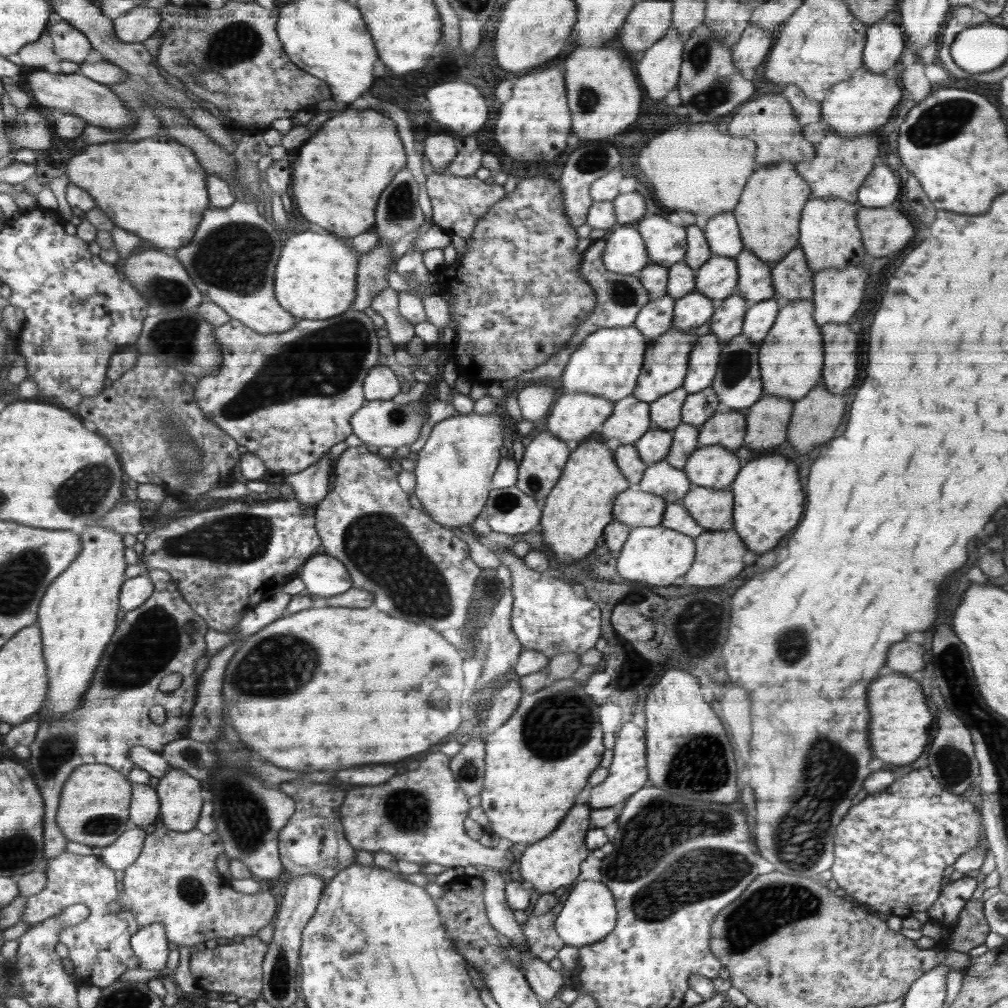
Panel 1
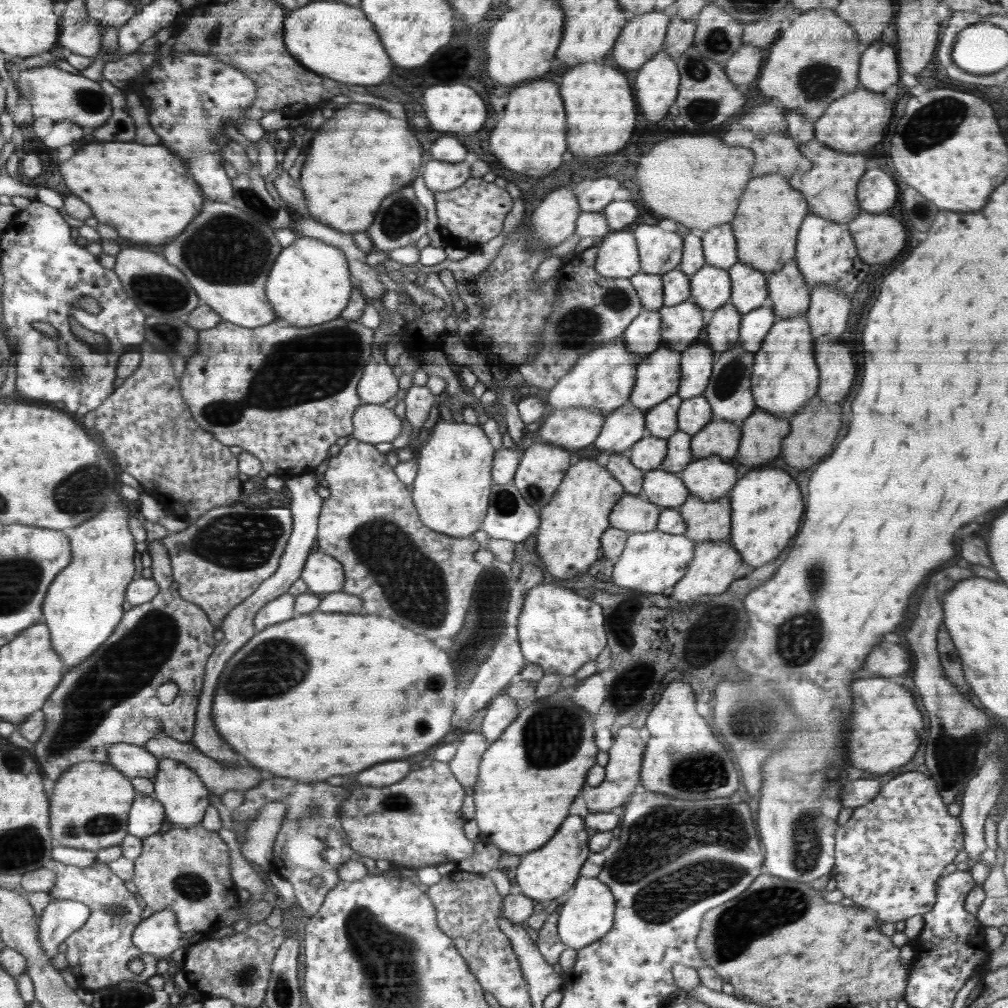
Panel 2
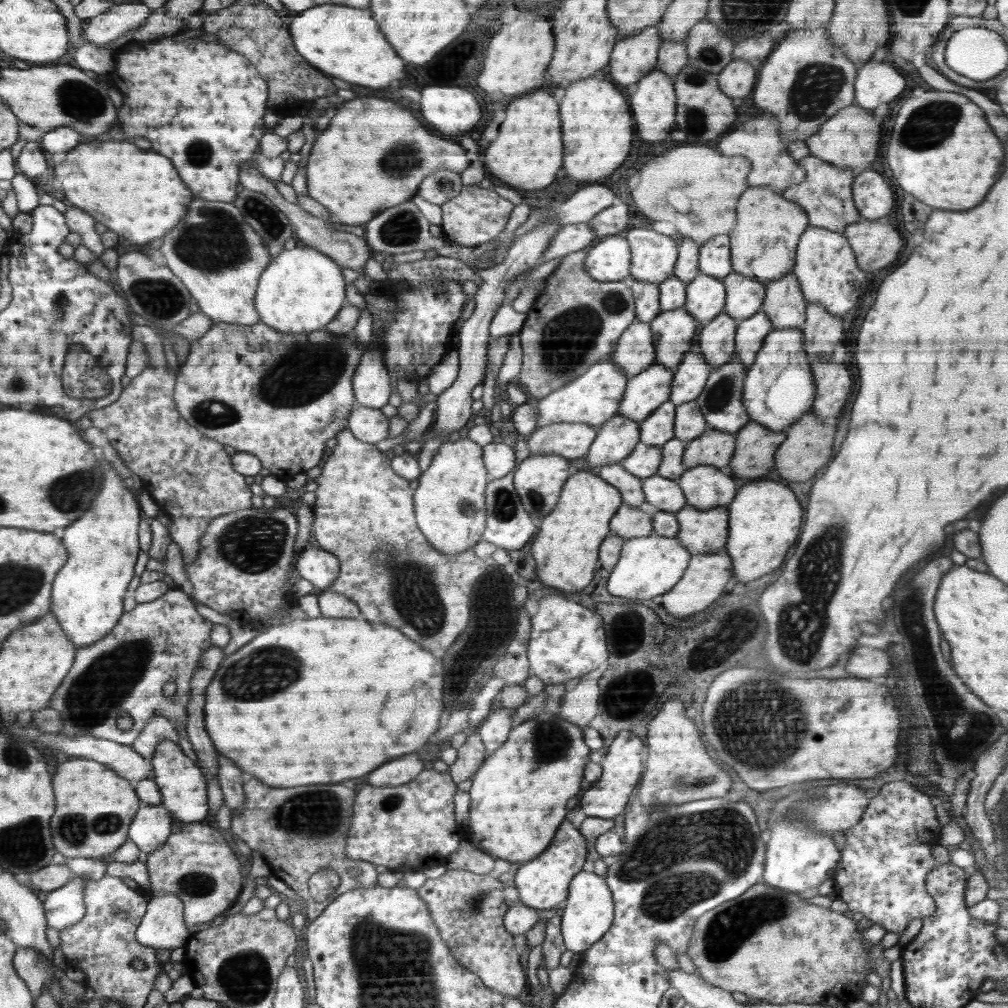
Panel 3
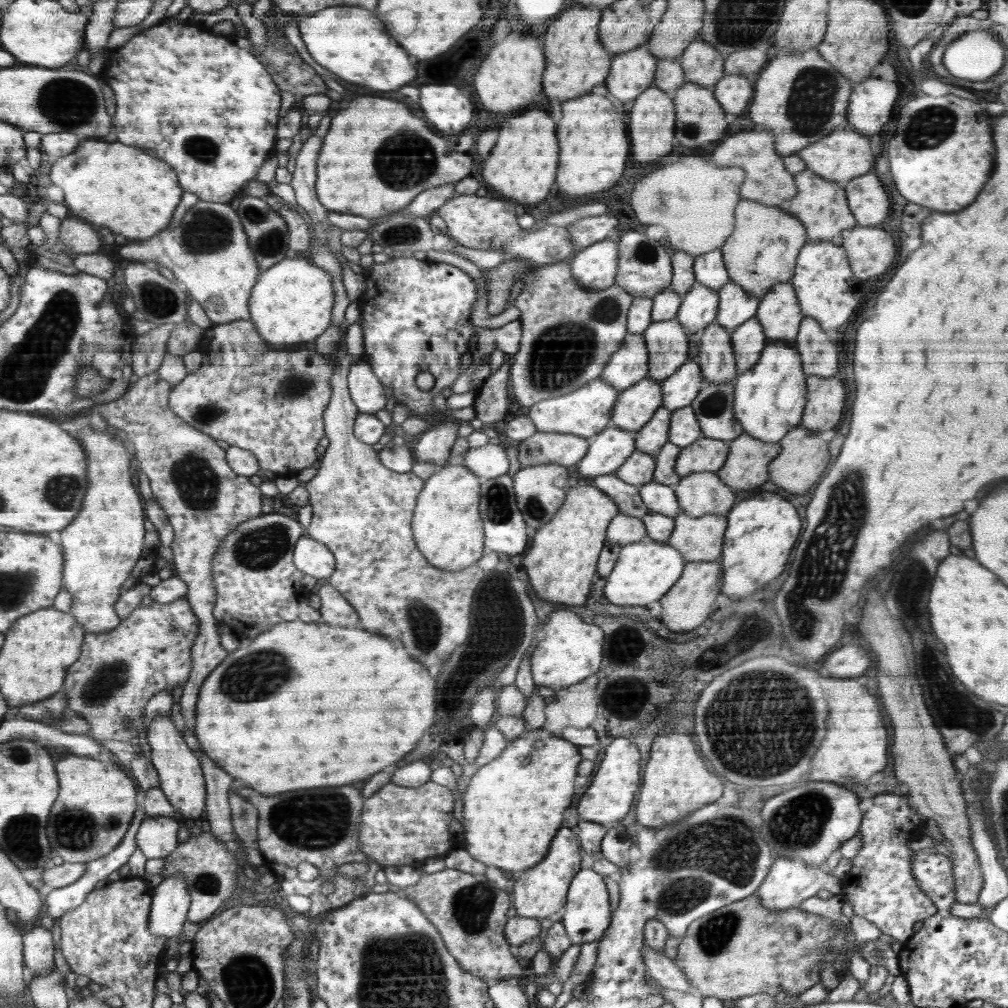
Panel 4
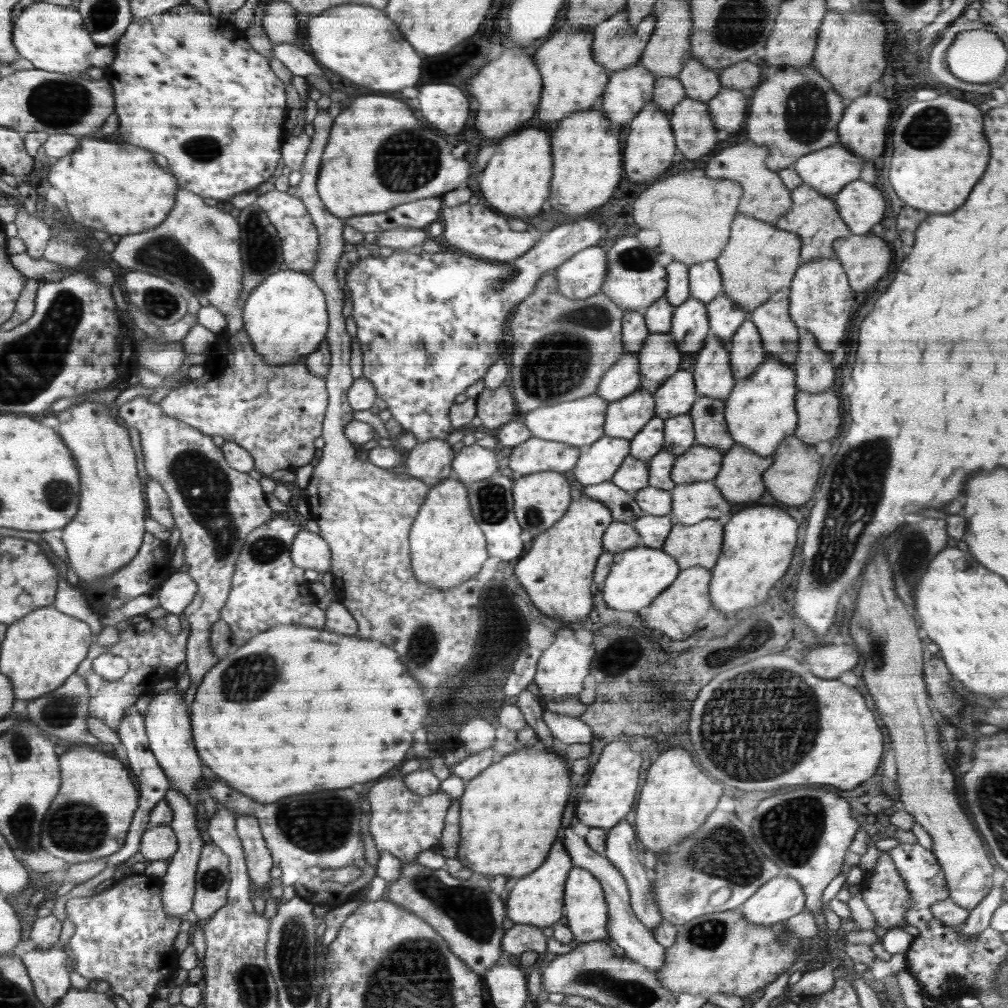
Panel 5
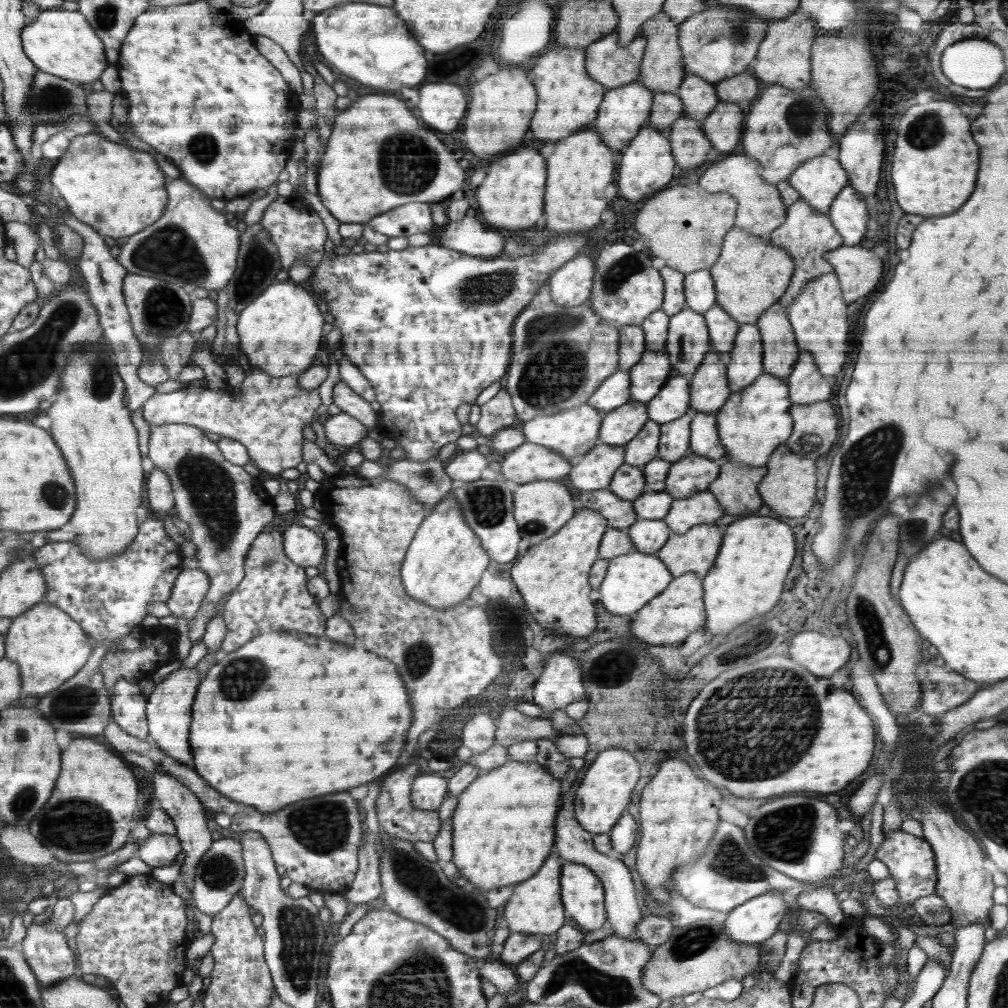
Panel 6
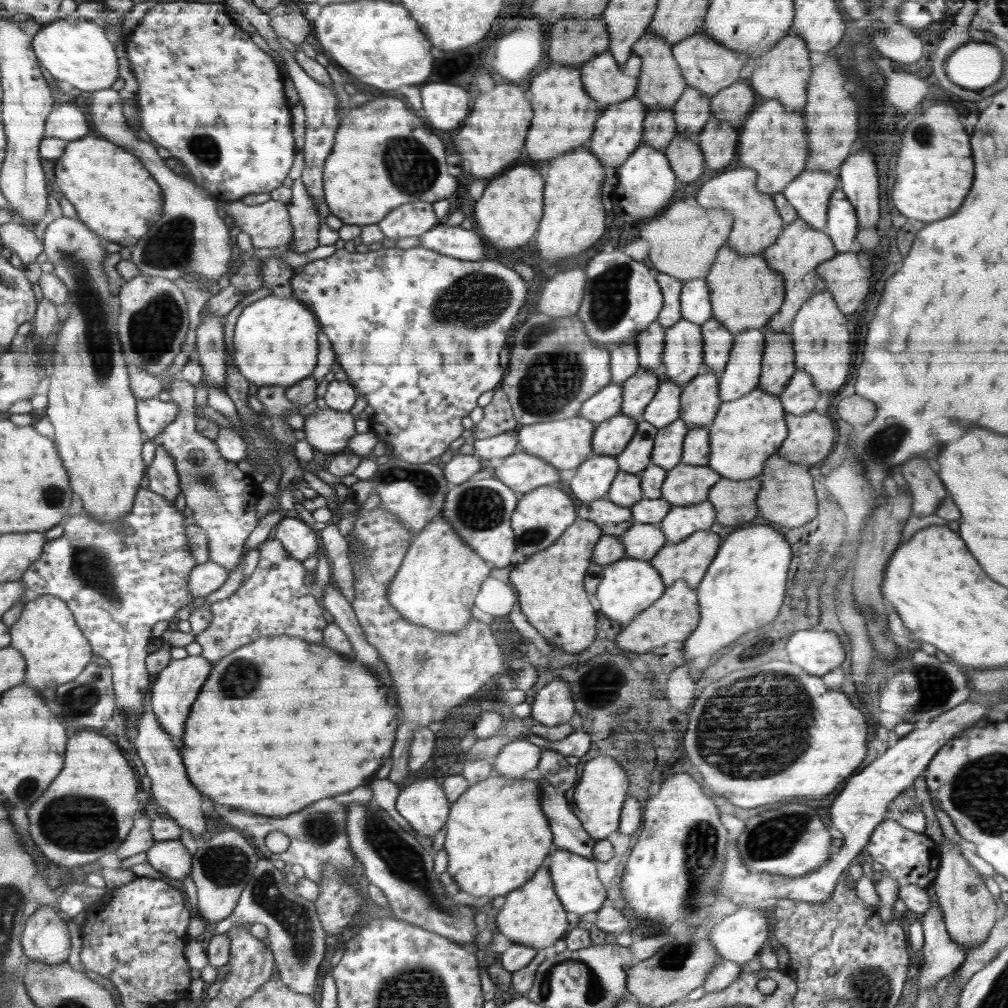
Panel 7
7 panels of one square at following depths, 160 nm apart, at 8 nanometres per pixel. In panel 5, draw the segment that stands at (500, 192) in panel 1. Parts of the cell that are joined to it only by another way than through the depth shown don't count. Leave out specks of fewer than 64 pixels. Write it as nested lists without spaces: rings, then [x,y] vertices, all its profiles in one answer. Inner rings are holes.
[[[468,202],[460,206],[444,206],[439,218],[444,226],[443,239],[444,241],[448,239],[450,246],[456,246],[460,251],[470,252],[470,254],[476,254],[484,259],[502,262],[522,256],[537,243],[529,232],[512,231],[507,219],[508,217],[505,215],[495,209],[485,207],[482,203],[472,205]]]

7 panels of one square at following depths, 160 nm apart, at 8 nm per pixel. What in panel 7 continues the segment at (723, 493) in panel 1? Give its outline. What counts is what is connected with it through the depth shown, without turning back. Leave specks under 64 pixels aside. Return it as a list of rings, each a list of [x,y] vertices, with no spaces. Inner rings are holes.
[[[710,529],[698,530],[686,537],[684,541],[666,544],[649,562],[653,566],[658,566],[658,570],[662,570],[662,578],[666,578],[666,582],[670,582],[670,586],[676,581],[685,580],[690,587],[695,589],[701,584],[701,580],[714,561],[721,543],[720,536]]]

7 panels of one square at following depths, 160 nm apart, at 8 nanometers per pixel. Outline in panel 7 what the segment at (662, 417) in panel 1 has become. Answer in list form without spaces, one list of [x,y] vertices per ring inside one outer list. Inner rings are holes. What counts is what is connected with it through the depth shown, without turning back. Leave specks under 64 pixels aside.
[[[643,421],[626,449],[616,458],[620,469],[630,474],[640,474],[652,464],[652,455],[658,429],[652,423]]]

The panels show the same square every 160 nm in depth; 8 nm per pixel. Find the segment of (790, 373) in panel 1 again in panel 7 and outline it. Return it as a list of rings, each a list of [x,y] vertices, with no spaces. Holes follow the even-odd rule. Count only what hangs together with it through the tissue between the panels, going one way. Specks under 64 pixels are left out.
[[[755,388],[748,394],[720,405],[710,430],[710,460],[708,467],[730,480],[750,480],[760,476],[764,464],[777,453],[787,438],[785,410],[779,395]]]

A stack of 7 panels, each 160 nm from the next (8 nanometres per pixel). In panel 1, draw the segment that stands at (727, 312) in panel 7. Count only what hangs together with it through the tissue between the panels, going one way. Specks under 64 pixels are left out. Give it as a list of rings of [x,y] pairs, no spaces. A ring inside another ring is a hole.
[[[782,160],[776,164],[758,167],[758,172],[750,175],[738,204],[733,210],[739,226],[743,250],[751,250],[763,262],[770,264],[782,260],[799,244],[799,222],[804,205],[811,197],[810,185],[797,173],[795,163],[791,160]]]

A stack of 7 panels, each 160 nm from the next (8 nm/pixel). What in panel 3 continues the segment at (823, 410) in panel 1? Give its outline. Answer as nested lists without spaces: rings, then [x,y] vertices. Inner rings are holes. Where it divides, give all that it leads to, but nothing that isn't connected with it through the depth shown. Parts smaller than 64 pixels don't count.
[[[813,410],[804,413],[802,417],[787,429],[786,440],[775,454],[773,472],[778,472],[780,478],[796,484],[806,482],[818,474],[818,470],[828,463],[832,456],[832,446],[837,432],[837,426],[830,426],[828,420],[818,417]]]

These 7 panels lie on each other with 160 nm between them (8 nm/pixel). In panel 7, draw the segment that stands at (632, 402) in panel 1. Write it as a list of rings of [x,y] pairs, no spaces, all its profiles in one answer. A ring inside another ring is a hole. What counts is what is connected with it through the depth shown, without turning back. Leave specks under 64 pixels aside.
[[[591,455],[577,466],[570,484],[572,494],[581,502],[592,502],[607,497],[616,473],[620,470],[617,458],[612,455]]]

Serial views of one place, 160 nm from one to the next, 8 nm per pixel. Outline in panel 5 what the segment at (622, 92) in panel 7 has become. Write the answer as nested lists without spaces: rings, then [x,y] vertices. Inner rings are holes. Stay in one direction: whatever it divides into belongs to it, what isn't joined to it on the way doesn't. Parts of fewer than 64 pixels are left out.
[[[624,10],[622,13],[614,14],[614,17],[601,22],[600,25],[596,25],[592,30],[594,34],[592,46],[594,50],[594,59],[600,62],[611,76],[629,66],[634,66],[641,60],[646,45],[649,44],[649,38],[656,28],[656,19],[657,16],[650,14],[650,16],[646,17],[640,24],[633,24],[630,23],[628,10]]]

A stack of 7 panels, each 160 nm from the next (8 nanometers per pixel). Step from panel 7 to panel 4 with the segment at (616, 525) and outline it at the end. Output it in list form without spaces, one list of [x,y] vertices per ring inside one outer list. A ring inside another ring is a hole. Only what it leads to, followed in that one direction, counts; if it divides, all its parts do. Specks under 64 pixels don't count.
[[[615,473],[593,477],[592,484],[594,487],[601,488],[617,503],[619,512],[640,519],[650,512],[639,495],[639,487],[624,483],[624,480],[620,480]]]

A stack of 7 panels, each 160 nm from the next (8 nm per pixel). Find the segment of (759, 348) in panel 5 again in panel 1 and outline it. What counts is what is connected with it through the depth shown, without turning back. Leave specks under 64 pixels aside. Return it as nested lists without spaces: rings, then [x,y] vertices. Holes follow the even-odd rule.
[[[774,298],[762,300],[753,305],[749,304],[744,315],[741,334],[747,336],[750,342],[759,347],[777,319],[780,309]]]

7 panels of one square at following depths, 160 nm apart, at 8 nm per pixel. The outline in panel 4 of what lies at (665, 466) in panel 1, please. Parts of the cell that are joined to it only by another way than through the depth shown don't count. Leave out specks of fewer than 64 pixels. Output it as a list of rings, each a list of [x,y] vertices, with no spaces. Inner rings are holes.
[[[651,481],[639,487],[639,495],[650,512],[676,517],[682,512],[674,487]]]

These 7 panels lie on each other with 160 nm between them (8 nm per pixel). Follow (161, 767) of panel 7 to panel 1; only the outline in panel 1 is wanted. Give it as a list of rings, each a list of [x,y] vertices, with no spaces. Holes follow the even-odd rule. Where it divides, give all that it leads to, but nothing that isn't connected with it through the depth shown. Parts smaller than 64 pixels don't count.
[[[154,924],[134,929],[130,938],[130,946],[137,955],[140,968],[162,972],[168,960],[168,936],[164,924]]]

